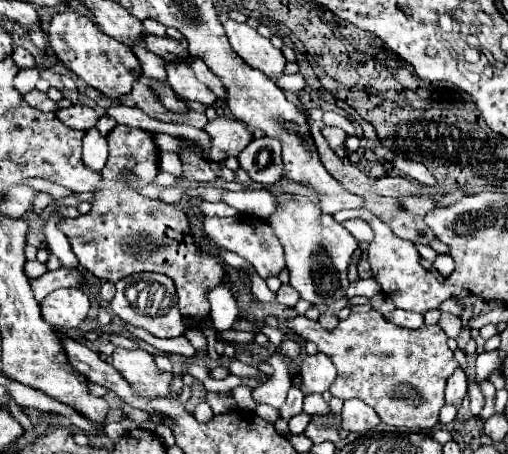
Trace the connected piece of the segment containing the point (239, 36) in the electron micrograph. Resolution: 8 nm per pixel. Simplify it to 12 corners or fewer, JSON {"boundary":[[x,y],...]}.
{"boundary":[[223,23],[235,53],[269,79],[283,75],[281,49],[245,23]]}

